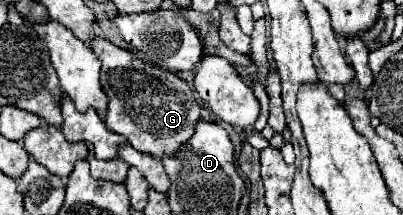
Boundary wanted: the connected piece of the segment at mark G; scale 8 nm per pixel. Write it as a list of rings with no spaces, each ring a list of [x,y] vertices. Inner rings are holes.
[[[94,37],[90,49],[102,63],[102,89],[110,97],[106,127],[124,135],[140,153],[152,157],[174,155],[194,135],[196,123],[202,119],[202,105],[196,91],[176,73],[140,61],[132,51],[120,49],[114,43]]]

